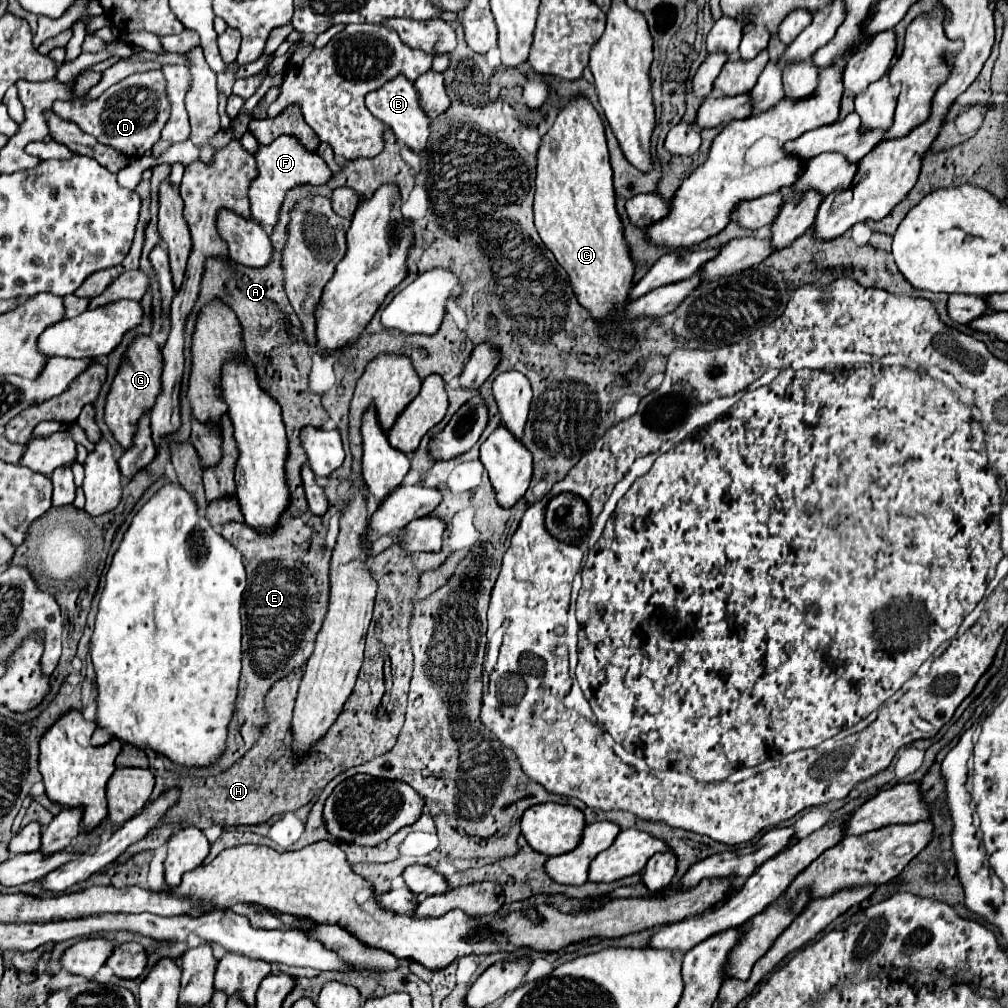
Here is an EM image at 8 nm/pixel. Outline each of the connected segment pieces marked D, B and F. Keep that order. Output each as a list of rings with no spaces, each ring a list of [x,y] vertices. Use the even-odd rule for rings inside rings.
[[[145,72],[133,74],[111,88],[107,88],[99,98],[75,98],[75,100],[57,100],[53,104],[53,112],[69,122],[79,124],[85,134],[95,136],[97,140],[105,142],[121,150],[123,154],[143,156],[147,150],[155,146],[161,136],[163,126],[169,120],[169,98],[165,92],[165,78],[161,72]]]
[[[395,78],[393,82],[387,82],[383,86],[383,90],[377,90],[377,92],[369,94],[365,98],[365,106],[369,108],[369,112],[375,118],[383,120],[395,132],[399,142],[403,142],[415,154],[419,154],[427,148],[427,138],[431,134],[431,118],[423,110],[423,106],[419,104],[419,92],[413,86],[413,82],[409,82],[407,78]]]
[[[277,138],[277,142],[269,146],[259,146],[259,152],[255,154],[259,176],[249,188],[249,200],[251,200],[251,214],[257,224],[263,228],[271,230],[277,226],[277,216],[281,210],[281,204],[291,188],[297,186],[321,186],[327,184],[331,178],[331,170],[325,164],[325,160],[315,154],[305,150],[299,142],[293,142],[293,138]]]

